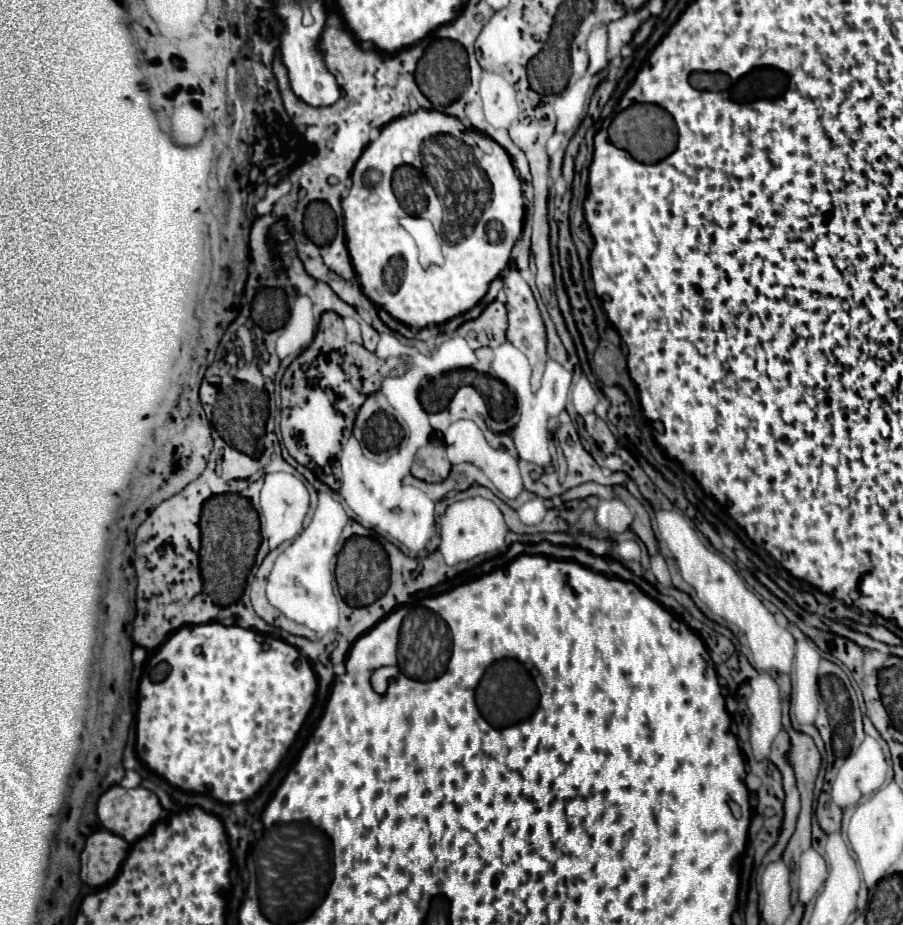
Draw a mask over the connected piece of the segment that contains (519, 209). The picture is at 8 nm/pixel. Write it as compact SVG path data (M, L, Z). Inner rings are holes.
M420 108L388 122L378 138L366 146L352 170L352 188L342 200L342 210L346 246L364 294L396 320L426 328L430 324L442 324L476 306L488 292L490 282L508 266L512 246L522 234L524 196L512 160L498 142L476 130L464 132L462 122L454 116ZM436 134L452 134L464 140L474 154L430 154L436 158L436 168L426 170L426 176L436 184L428 184L420 174L422 166L418 168L418 156L428 156L422 154L424 140ZM382 168L396 170L390 178L390 170L384 174ZM432 194L440 200L442 222L440 216L436 216L436 228L440 228L436 232L446 260L444 266L422 268L414 264L414 260L410 264L406 262L402 254L402 226L398 220L402 210L410 216L430 218L426 200L432 200ZM492 230L496 230L496 238L486 238Z

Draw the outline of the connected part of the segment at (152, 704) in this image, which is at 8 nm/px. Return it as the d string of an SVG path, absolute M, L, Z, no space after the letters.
M208 622L200 626L182 626L156 650L144 664L144 674L140 680L140 704L138 704L138 724L136 724L136 754L142 762L146 762L154 772L164 776L170 784L198 792L198 794L212 794L216 800L226 802L226 804L236 804L252 798L272 776L272 772L278 768L282 762L284 754L288 752L290 744L294 742L302 722L306 720L312 704L314 704L314 694L316 694L318 682L316 674L312 670L312 664L306 656L302 656L292 644L286 644L280 638L274 638L272 634L264 634L258 630L248 630L242 626L224 626L220 622Z

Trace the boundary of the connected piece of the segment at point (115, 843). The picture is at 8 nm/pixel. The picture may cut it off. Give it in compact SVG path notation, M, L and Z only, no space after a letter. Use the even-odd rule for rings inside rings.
M108 830L94 832L82 852L82 872L80 878L88 886L104 886L116 878L120 866L130 850L130 844Z

